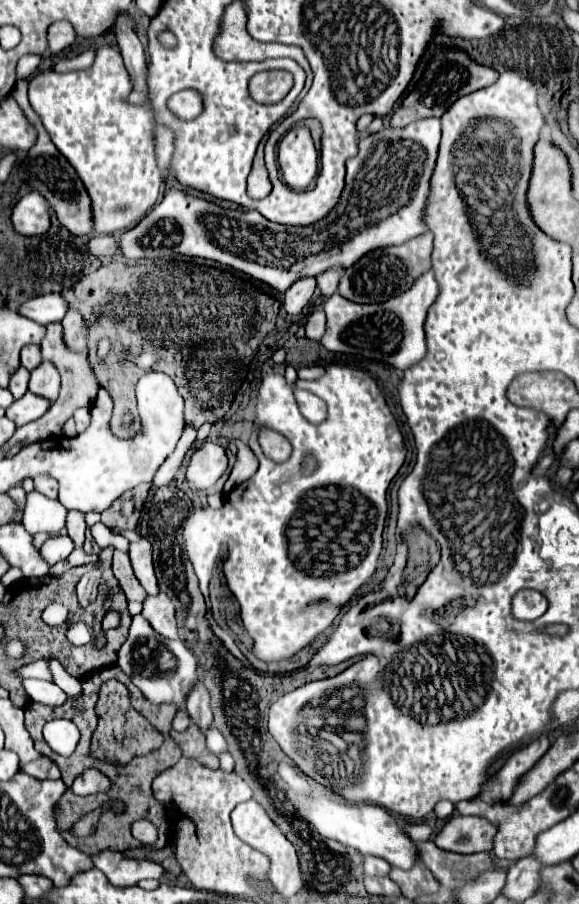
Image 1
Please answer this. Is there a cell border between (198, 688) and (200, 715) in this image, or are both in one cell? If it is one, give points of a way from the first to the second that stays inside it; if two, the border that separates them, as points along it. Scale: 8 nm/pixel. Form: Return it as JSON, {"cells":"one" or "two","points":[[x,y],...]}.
{"cells":"one","points":[[204,702]]}

